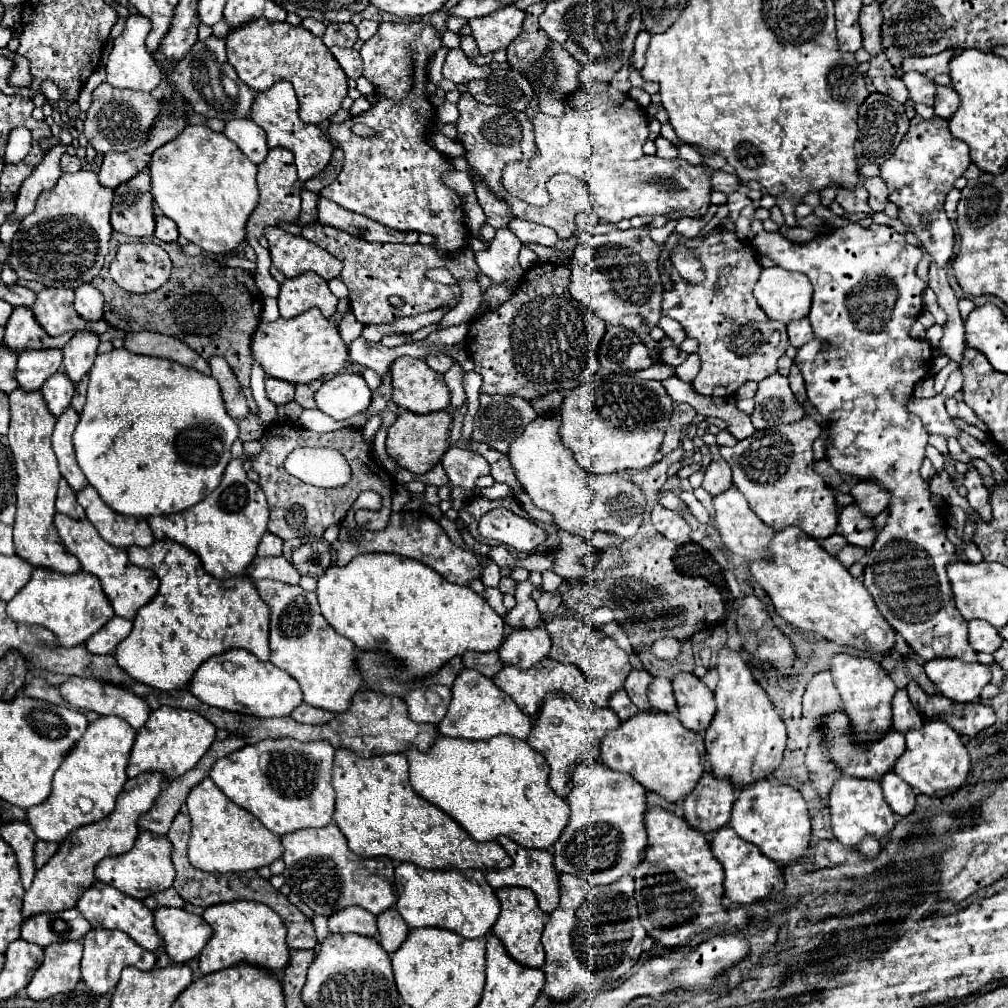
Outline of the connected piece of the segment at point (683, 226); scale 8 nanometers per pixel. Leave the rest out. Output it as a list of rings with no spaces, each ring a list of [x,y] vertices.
[[[709,205],[709,209],[707,209],[707,215],[702,218],[680,218],[677,221],[675,231],[687,239],[696,237],[707,225],[707,223],[714,217],[715,213],[717,213],[717,209],[719,209],[717,205]]]

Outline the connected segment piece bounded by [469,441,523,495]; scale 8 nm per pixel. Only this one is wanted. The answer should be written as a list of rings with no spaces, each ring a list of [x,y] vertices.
[[[471,441],[469,445],[471,445],[481,457],[485,457],[485,459],[489,461],[489,465],[491,465],[491,475],[493,475],[493,479],[495,479],[497,483],[507,483],[507,485],[511,487],[513,495],[519,495],[519,493],[523,491],[521,483],[519,483],[517,477],[515,477],[515,469],[513,469],[513,465],[511,465],[511,461],[509,461],[509,457],[507,457],[505,453],[499,453],[499,451],[495,451],[495,449],[489,449],[489,445],[481,445],[481,443],[475,443],[475,441]]]

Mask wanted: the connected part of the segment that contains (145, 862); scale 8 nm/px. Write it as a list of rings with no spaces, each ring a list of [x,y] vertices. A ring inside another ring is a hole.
[[[141,831],[133,849],[127,851],[125,855],[105,857],[97,865],[95,877],[107,885],[113,885],[115,889],[123,891],[125,895],[135,897],[135,899],[145,899],[149,895],[165,891],[173,885],[173,879],[175,879],[175,869],[171,863],[171,841],[165,835]]]

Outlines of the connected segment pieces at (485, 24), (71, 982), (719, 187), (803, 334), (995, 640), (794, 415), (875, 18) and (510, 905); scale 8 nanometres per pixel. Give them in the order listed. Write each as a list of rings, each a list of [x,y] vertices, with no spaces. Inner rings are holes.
[[[507,5],[485,17],[469,19],[469,27],[477,41],[479,53],[487,55],[495,53],[497,49],[505,49],[513,37],[517,37],[523,19],[525,13],[515,5]]]
[[[63,941],[51,943],[43,951],[45,959],[25,989],[27,997],[35,1001],[75,989],[79,981],[79,961],[83,945],[79,941]]]
[[[717,169],[717,171],[713,171],[713,175],[711,175],[711,185],[713,185],[713,189],[715,189],[715,191],[731,193],[731,191],[735,191],[735,189],[737,189],[739,181],[737,181],[737,177],[735,177],[735,175],[729,175],[729,173],[725,173],[725,171]]]
[[[799,319],[799,321],[791,321],[787,325],[787,333],[789,333],[789,343],[793,347],[801,347],[805,343],[809,343],[809,339],[813,339],[813,333],[811,333],[811,325],[807,319]]]
[[[973,619],[969,621],[969,643],[975,651],[981,651],[981,653],[993,653],[999,645],[1001,645],[1001,635],[999,631],[981,621],[981,619]]]
[[[773,373],[759,381],[759,389],[755,395],[755,411],[751,421],[755,429],[769,429],[773,425],[795,423],[805,417],[803,405],[795,399],[789,389],[789,379],[781,373]]]
[[[877,1],[861,7],[859,25],[863,33],[863,49],[869,51],[871,55],[881,51],[881,21],[883,21],[883,15],[879,11]]]
[[[501,887],[495,889],[495,895],[501,901],[501,913],[491,931],[503,941],[507,953],[515,961],[519,961],[525,967],[543,967],[545,951],[541,945],[541,933],[545,925],[545,913],[539,909],[535,893],[525,887]]]

